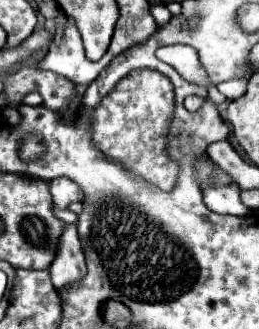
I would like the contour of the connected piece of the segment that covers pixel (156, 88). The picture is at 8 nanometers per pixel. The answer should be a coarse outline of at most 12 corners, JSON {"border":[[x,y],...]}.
{"border":[[152,69],[124,77],[90,115],[94,143],[170,191],[175,97]]}

